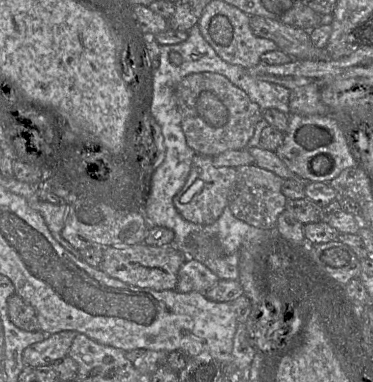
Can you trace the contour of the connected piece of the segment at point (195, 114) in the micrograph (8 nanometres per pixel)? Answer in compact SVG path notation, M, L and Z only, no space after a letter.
M193 73L182 79L175 89L181 127L187 144L204 156L216 156L228 150L246 149L263 110L225 76L212 73Z

